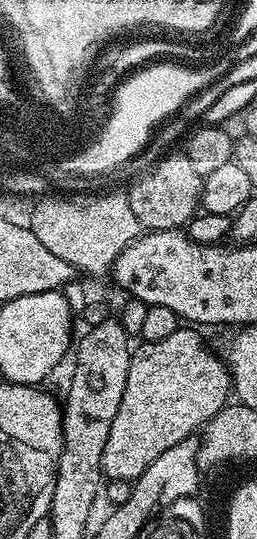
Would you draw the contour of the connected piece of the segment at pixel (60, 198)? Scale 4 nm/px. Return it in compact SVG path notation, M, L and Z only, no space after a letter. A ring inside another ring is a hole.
M105 191L87 194L48 195L37 203L28 226L46 249L68 261L79 272L106 274L120 253L141 234L139 221L133 216L129 196Z

